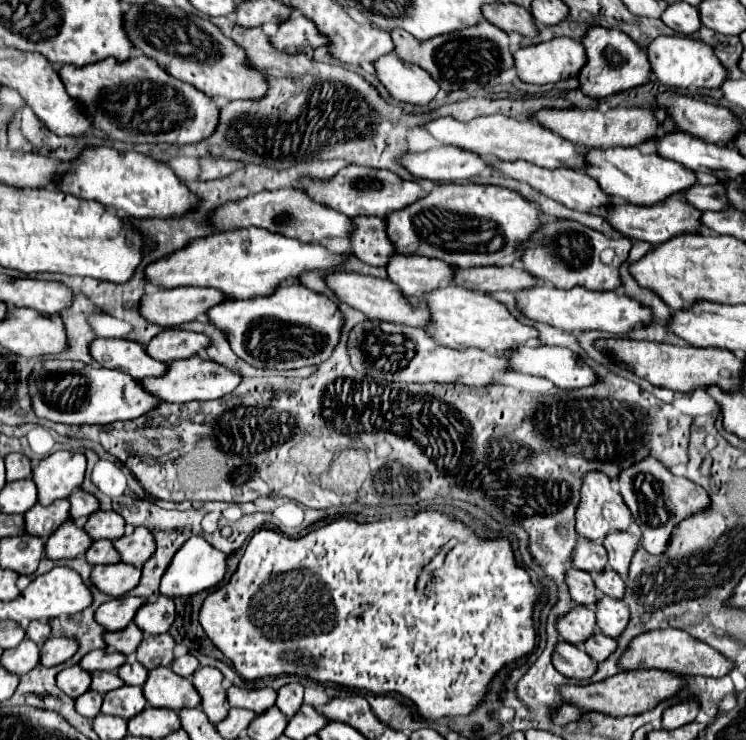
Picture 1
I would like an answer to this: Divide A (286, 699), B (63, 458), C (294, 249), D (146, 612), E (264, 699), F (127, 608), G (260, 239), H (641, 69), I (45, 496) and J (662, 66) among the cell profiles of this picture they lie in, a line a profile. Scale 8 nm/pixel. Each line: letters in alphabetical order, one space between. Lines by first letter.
A
B I
C G
D
E
F
H
J

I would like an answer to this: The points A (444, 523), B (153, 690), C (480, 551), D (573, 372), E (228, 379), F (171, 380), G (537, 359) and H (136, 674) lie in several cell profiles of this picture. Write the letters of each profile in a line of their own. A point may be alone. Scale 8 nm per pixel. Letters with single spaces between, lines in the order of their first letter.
A C
B
D G
E F
H

